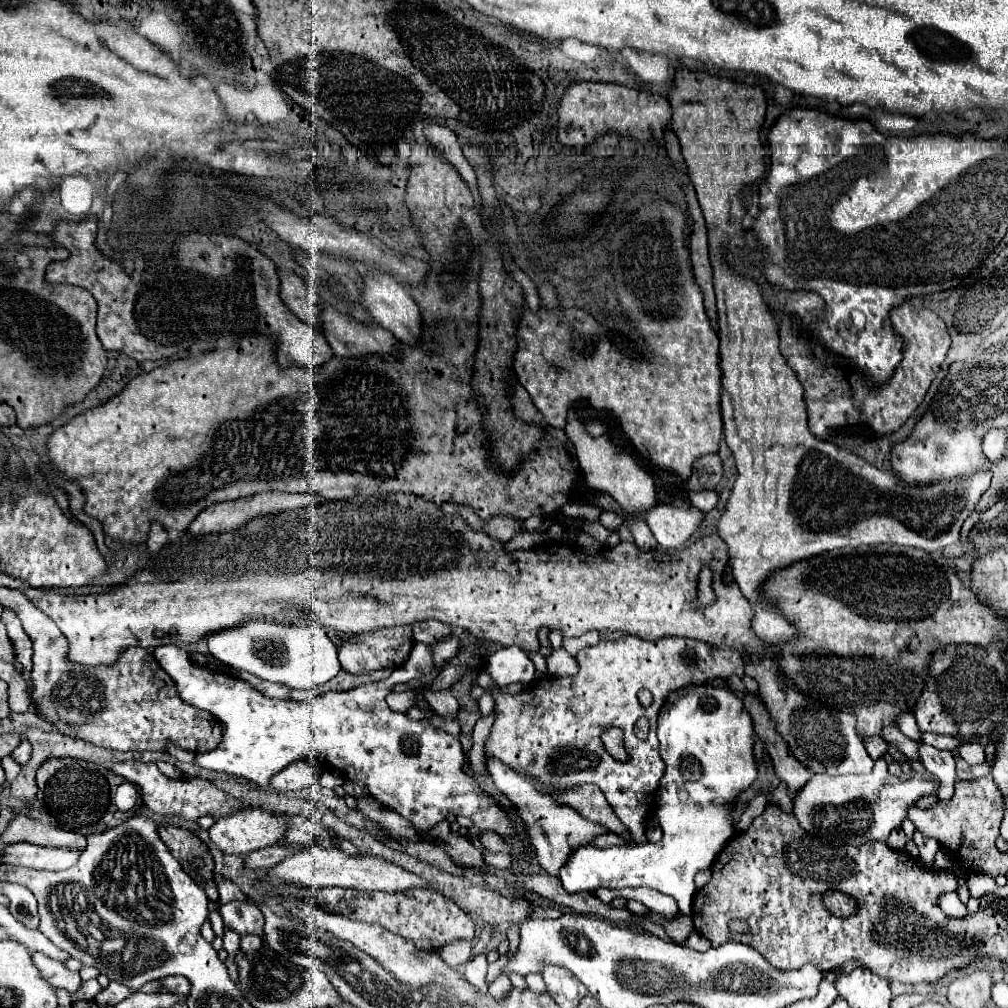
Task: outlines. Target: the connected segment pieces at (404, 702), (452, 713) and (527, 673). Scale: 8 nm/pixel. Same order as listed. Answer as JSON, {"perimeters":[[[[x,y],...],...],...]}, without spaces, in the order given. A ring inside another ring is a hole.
{"perimeters":[[[[404,691],[404,693],[390,693],[386,697],[386,703],[392,711],[408,711],[416,703],[416,693],[414,691]]],[[[424,691],[422,699],[444,719],[456,719],[458,713],[458,703],[452,697],[452,693],[446,691]]],[[[502,647],[488,659],[488,675],[496,687],[510,683],[530,683],[534,679],[532,659],[518,647]]]]}

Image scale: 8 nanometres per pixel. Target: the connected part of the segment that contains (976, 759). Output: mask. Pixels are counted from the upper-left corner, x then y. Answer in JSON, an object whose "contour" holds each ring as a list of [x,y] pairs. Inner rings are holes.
{"contour":[[[964,743],[960,747],[960,755],[968,765],[980,765],[986,759],[984,747],[980,743]]]}

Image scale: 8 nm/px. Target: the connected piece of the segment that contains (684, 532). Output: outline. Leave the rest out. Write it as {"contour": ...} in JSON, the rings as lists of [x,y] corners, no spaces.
{"contour":[[[654,505],[650,509],[632,513],[634,517],[642,517],[650,531],[654,533],[658,545],[664,549],[680,547],[690,535],[700,527],[706,513],[696,507],[672,507],[672,505]]]}

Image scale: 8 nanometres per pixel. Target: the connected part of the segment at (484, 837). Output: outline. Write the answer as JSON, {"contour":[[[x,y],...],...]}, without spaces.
{"contour":[[[484,831],[484,833],[478,833],[478,839],[480,839],[480,843],[484,845],[484,849],[488,849],[488,851],[504,851],[504,853],[508,853],[510,851],[510,847],[502,841],[502,837],[498,835],[498,833],[494,833],[494,831]]]}

